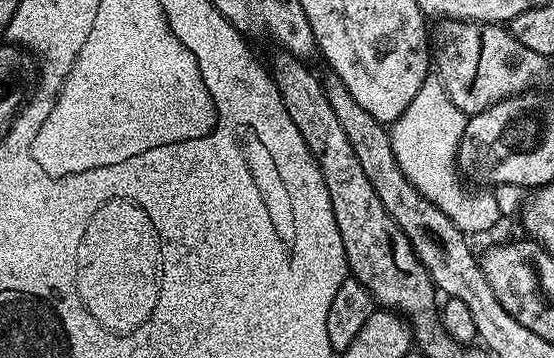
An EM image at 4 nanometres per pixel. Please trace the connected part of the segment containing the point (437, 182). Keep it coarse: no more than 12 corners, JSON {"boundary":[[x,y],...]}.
{"boundary":[[428,77],[389,128],[404,177],[467,236],[502,207],[469,191],[456,144],[467,118]]}

